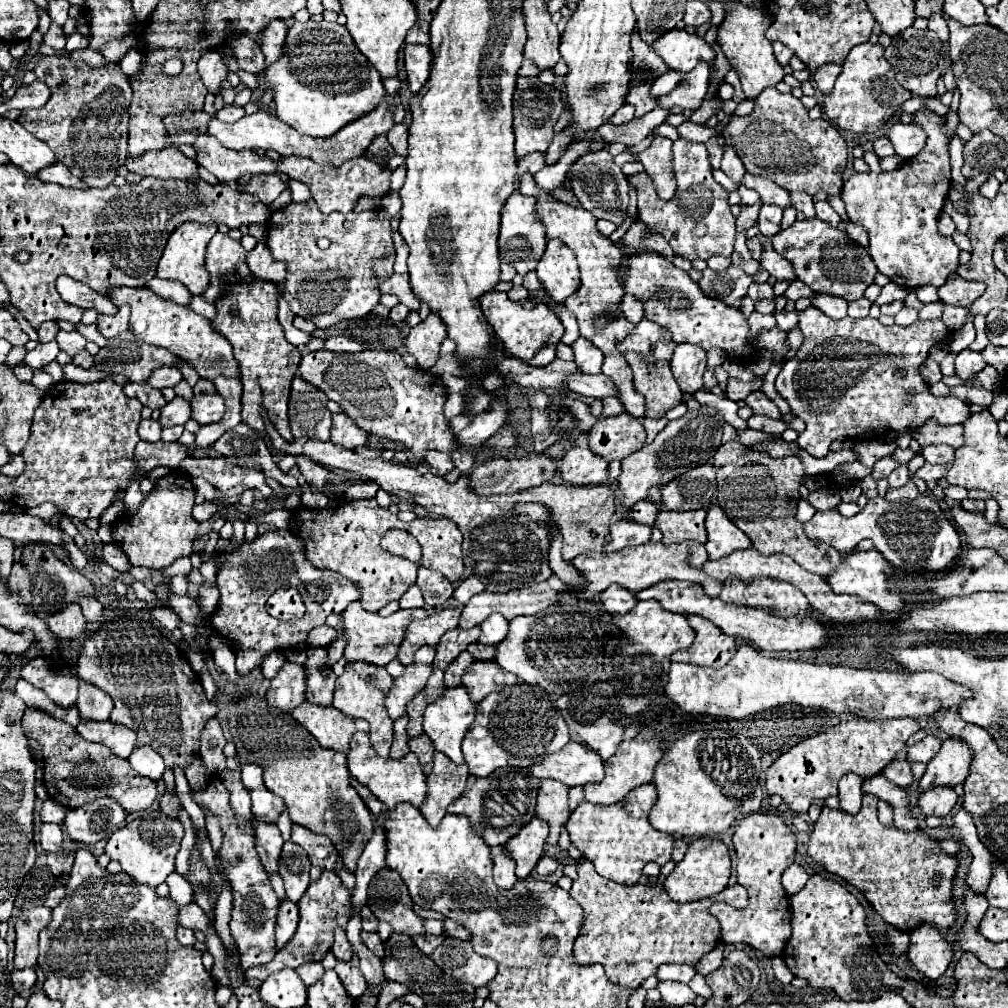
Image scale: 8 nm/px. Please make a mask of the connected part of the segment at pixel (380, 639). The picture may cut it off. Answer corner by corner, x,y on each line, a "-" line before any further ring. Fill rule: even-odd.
352,602
344,612
342,612
342,632
348,638
346,648
344,648
344,658
348,662
356,662
366,658
368,664
376,664
376,666
386,666
390,660
396,658
398,646
404,638
406,626
416,620
416,618
426,618
428,612
424,608
418,610
398,610
392,616
378,616
378,614
370,614
366,612
360,602

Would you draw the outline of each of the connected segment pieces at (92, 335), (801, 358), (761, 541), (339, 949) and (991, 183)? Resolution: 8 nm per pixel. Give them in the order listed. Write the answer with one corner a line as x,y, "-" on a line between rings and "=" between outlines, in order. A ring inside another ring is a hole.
78,322
76,324
76,330
86,338
86,340
90,340
90,342
96,342
98,346
102,346
104,342
106,342
106,338
102,336
102,334
98,334
98,330
96,330
96,324
90,324
90,326
86,326
86,324
82,324
82,322
=
810,306
810,308
806,308
804,312
800,312
800,318
798,318
798,320
800,320
800,330
802,330
802,334
804,334
804,344
800,346
800,350
796,352
796,356
790,358
790,360
784,364
784,368
780,370
780,374
778,374
778,378
776,378
776,392
790,404
792,414
798,416
798,418
802,418
802,420
806,422
806,430
800,434
798,444
800,444
800,448
806,450
810,456
814,456
814,458
826,456
826,454
828,454
828,448
830,448
830,442
836,440
836,438
876,438
876,436
882,436
882,434
886,434
886,432
902,432
902,430
910,430
910,432
912,432
912,430
920,428
928,418
934,418
934,420
936,420
938,424
942,424
942,426
952,426
952,424
962,424
962,422
970,416
970,408
968,408
968,404
964,404
962,400
958,400
958,398
954,398
954,396
934,398
934,396
930,394
929,385
922,380
922,376
920,372
918,372
918,366
928,358
928,350
930,350
932,346
942,344
942,342
948,344
948,342
952,342
952,338
954,338
954,332
946,328
946,324
944,324
941,318
935,320
918,320
918,322
914,322
912,326
902,328
902,326
896,326
896,324
894,324
894,326
882,326
878,320
874,320
874,318
870,318
870,316
860,318
860,320
850,318
850,316
842,318
842,320
834,320
834,318
822,314
818,308
=
728,442
716,450
714,468
718,506
744,534
750,536
752,546
760,554
788,554
802,568
820,576
830,574
830,570
840,564
842,556
838,550
820,540
806,538
802,524
794,518
800,500
798,488
804,478
804,466
796,456
774,460
764,452
748,450
740,442
=
342,928
336,930
336,940
334,940
334,946
332,946
332,954
336,956
336,960
342,960
342,962
348,962
352,958
352,946
346,938
346,932
=
990,174
988,180
980,186
980,194
982,194
984,198
990,198
990,200
992,200
992,198
996,196
996,192
998,192
998,186
1000,186
1000,182

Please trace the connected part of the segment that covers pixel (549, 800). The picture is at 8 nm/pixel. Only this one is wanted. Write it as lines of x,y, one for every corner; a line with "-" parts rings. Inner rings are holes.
540,780
536,816
544,820
550,828
546,836
546,844
556,844
560,830
564,828
570,812
568,812
568,786
558,780

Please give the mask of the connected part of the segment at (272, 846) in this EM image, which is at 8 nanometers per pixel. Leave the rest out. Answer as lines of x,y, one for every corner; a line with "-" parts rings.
254,820
256,826
256,850
260,854
260,860
268,874
278,874
278,860
282,852
282,836
276,824
264,824

